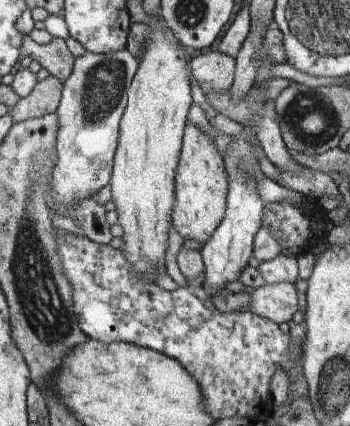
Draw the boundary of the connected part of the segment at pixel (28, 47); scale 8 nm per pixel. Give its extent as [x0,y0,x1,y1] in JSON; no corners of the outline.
[23,36,75,83]

